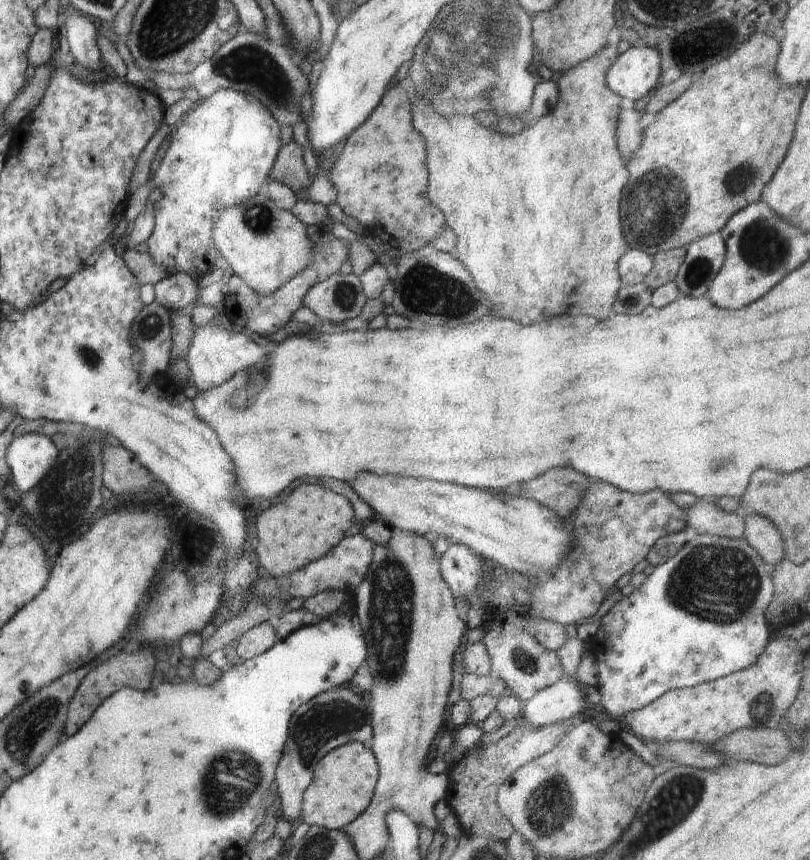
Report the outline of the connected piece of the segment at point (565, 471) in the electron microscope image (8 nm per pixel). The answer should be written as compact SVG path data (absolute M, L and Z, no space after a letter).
M554 468L538 480L525 482L522 488L526 498L547 506L565 520L579 507L590 479L574 468Z

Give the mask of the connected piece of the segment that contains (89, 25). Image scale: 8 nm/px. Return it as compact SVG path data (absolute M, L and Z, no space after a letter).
M67 14L65 20L67 28L67 40L70 50L76 58L76 63L92 72L100 72L102 56L100 46L104 41L99 37L98 29L95 28L90 18L71 17Z

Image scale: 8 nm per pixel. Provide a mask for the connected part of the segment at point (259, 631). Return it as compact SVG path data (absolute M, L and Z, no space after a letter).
M268 621L261 622L247 630L235 642L238 658L251 659L266 652L277 641L277 630Z

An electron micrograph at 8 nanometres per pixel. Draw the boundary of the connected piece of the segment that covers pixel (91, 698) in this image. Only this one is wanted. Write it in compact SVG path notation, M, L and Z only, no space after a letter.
M147 645L142 646L139 650L128 653L119 653L111 656L108 660L94 667L93 670L84 678L69 706L69 722L66 725L67 736L76 734L80 727L93 716L94 711L100 706L100 703L120 688L130 687L141 691L150 688L152 676L154 676L154 654Z

